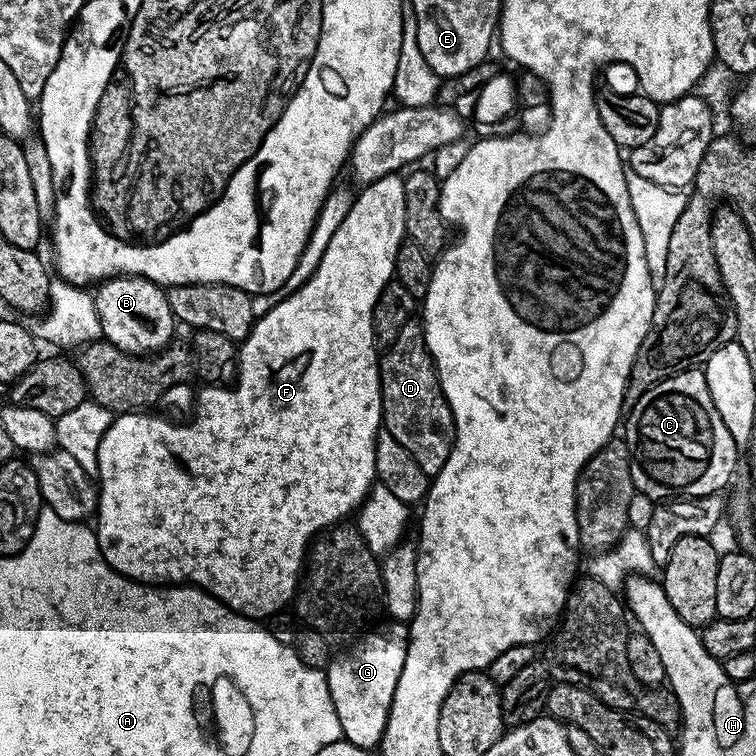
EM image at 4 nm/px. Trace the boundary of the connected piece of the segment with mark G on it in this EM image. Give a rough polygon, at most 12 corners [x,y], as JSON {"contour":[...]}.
{"contour":[[387,623],[326,669],[343,739],[384,737],[409,625]]}

